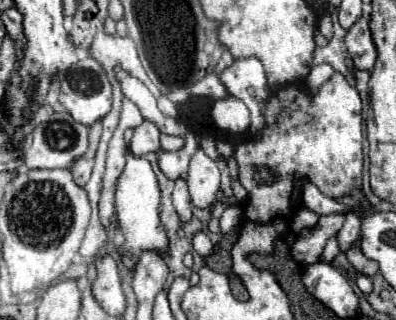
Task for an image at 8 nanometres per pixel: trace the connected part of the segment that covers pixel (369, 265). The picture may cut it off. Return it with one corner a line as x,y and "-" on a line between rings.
351,245
351,249
347,249
347,251
345,251
345,255
347,255
349,263
351,263
359,273
363,273
363,275
373,277
373,275
379,271
377,261
367,259
367,257
363,255
363,251
361,251
361,247
359,247
359,245

